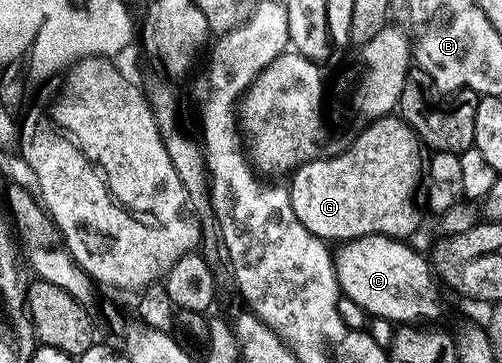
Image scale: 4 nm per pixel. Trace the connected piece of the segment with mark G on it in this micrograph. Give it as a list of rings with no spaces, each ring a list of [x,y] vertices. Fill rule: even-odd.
[[[389,116],[378,119],[377,122],[371,123],[365,128],[363,132],[352,142],[348,149],[344,150],[341,154],[335,155],[332,158],[319,158],[313,162],[302,164],[291,175],[292,182],[288,186],[288,195],[290,196],[290,204],[294,208],[294,216],[298,216],[298,220],[302,224],[306,224],[306,228],[314,236],[324,239],[329,244],[348,244],[357,238],[365,238],[371,234],[381,234],[387,238],[395,238],[397,240],[411,239],[411,234],[415,232],[420,226],[420,210],[416,207],[416,189],[421,189],[422,186],[422,171],[425,169],[426,162],[422,157],[420,159],[420,146],[422,150],[422,138],[415,134],[402,119],[396,118],[397,116]]]

